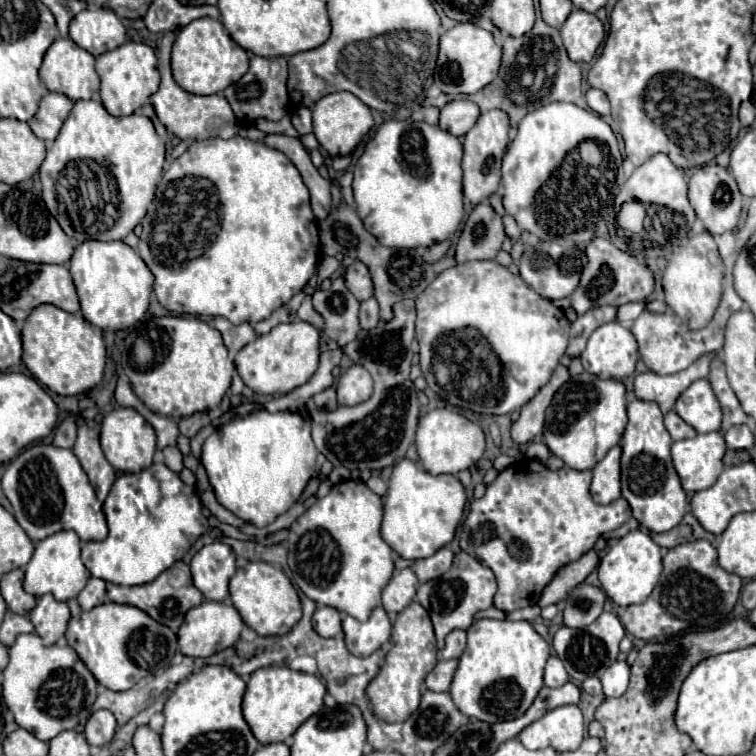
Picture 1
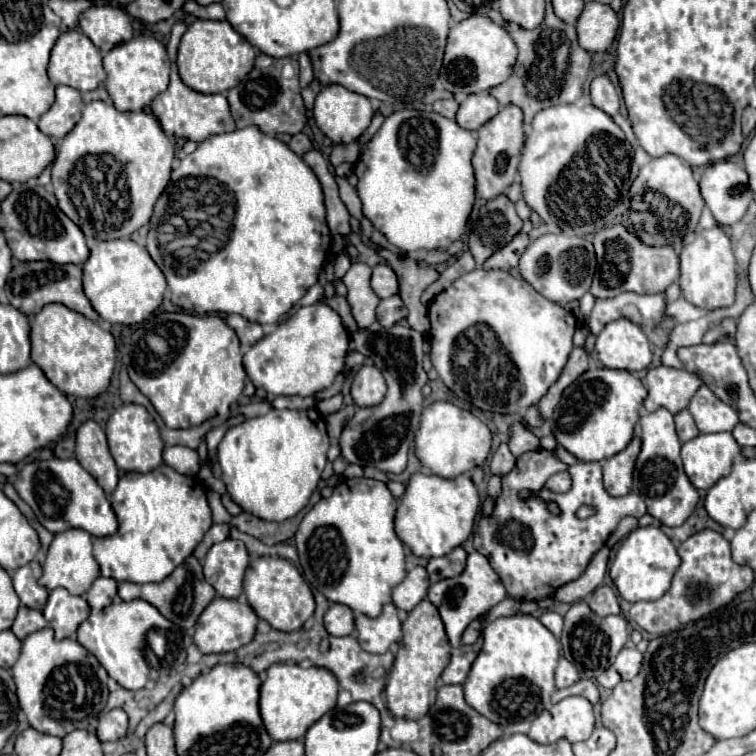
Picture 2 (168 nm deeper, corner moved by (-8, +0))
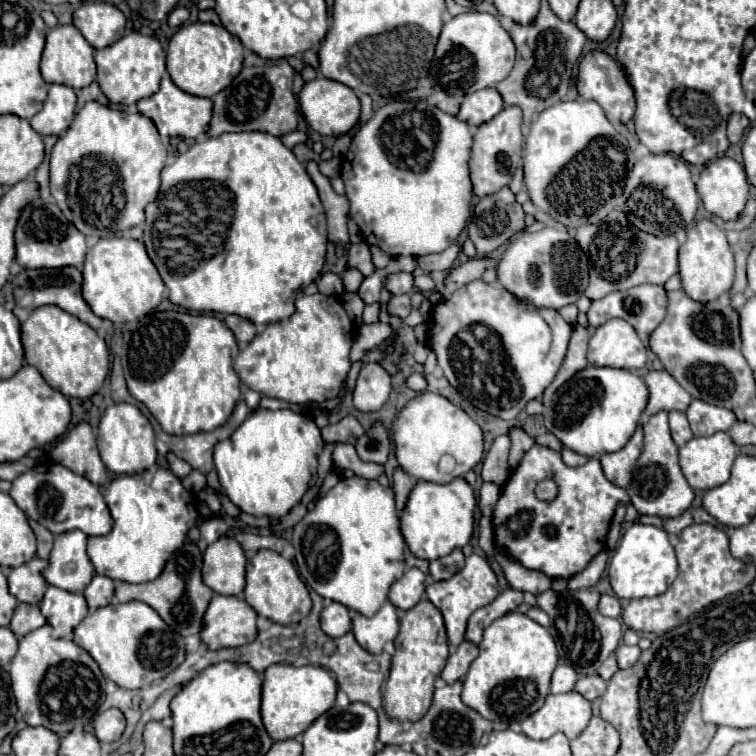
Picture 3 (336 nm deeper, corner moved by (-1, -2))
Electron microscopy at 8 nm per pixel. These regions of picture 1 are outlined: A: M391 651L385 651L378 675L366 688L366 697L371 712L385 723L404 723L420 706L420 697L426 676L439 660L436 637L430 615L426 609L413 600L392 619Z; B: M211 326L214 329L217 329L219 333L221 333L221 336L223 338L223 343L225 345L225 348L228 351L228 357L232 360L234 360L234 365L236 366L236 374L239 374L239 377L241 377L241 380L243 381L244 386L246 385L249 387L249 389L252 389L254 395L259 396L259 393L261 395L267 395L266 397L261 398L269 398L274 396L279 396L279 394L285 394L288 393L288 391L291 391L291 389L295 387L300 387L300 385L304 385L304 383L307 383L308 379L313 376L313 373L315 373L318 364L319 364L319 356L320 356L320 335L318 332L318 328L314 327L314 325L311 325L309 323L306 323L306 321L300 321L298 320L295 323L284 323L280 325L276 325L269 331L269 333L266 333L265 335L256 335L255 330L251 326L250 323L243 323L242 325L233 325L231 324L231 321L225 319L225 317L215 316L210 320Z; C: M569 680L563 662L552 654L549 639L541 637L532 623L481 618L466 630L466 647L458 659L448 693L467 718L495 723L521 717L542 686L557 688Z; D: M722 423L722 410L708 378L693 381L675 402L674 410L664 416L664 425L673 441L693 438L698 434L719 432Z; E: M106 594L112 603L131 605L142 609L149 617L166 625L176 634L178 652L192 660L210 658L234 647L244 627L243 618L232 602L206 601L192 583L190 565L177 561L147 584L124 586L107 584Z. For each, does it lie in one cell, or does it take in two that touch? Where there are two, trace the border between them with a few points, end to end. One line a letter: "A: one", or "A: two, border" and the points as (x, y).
A: one
B: two, border (257, 335), (236, 354), (234, 359)
C: two, border (551, 653), (547, 657), (543, 668), (542, 679), (544, 685)
D: two, border (674, 409), (686, 421), (698, 433)
E: two, border (204, 600), (193, 606), (184, 615), (175, 633)

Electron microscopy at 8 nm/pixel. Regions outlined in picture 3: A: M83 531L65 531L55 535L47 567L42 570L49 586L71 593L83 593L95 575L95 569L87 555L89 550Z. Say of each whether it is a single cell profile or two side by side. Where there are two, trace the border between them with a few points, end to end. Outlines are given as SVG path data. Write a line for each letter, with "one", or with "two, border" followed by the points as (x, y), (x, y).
A: one

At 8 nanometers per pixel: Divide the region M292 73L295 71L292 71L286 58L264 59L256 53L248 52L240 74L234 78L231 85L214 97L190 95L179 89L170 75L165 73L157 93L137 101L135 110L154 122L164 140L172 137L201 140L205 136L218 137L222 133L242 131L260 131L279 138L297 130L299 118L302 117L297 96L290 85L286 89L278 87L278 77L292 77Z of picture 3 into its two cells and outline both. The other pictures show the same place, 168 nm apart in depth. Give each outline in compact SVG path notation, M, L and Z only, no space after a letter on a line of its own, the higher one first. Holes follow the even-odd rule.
M253 52L246 53L240 74L231 85L211 98L213 116L207 137L218 137L227 132L260 131L279 138L297 130L299 118L302 117L297 96L290 85L286 89L278 87L278 77L292 77L292 73L295 71L292 71L286 58L271 60L259 57Z
M165 73L157 93L137 101L135 110L154 122L158 133L164 140L172 137L201 140L201 138L207 136L210 129L210 122L212 122L213 116L213 102L211 98L197 97L182 91L173 83L170 75Z

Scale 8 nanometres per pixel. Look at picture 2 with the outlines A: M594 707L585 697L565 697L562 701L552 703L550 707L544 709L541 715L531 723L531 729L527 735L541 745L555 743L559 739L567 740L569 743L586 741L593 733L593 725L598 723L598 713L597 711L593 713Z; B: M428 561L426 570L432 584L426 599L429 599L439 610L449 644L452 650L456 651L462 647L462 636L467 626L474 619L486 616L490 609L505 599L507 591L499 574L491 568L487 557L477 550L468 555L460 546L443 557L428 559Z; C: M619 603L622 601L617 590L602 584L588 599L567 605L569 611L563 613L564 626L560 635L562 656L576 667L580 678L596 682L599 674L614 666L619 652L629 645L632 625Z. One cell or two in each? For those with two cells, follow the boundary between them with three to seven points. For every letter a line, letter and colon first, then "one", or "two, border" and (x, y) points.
A: one
B: two, border (468, 555), (464, 568), (456, 576), (441, 578), (432, 583)
C: two, border (587, 599), (587, 604), (598, 616), (623, 613)

